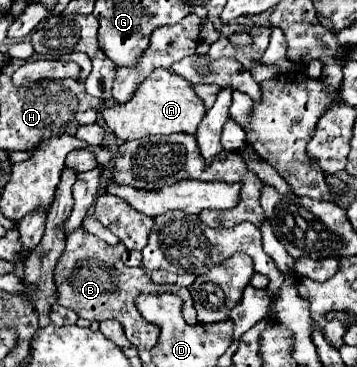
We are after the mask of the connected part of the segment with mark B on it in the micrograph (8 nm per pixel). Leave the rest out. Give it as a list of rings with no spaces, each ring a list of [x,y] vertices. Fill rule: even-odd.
[[[77,227],[67,235],[65,251],[59,257],[55,265],[55,283],[59,287],[59,305],[75,311],[81,319],[97,321],[103,319],[115,319],[119,321],[125,331],[127,339],[139,349],[153,349],[157,345],[159,329],[155,325],[149,325],[145,319],[139,317],[135,307],[135,295],[139,293],[159,293],[159,291],[171,291],[183,297],[183,317],[189,325],[197,325],[197,311],[193,307],[193,299],[189,295],[187,287],[173,287],[173,285],[155,285],[143,267],[127,267],[121,261],[121,253],[125,251],[123,243],[111,247],[99,237],[87,233],[85,229]]]

